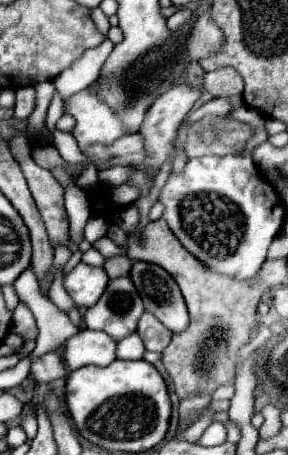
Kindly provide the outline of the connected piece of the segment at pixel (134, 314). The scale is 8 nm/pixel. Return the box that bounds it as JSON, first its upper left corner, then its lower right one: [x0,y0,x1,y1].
[84,277,144,341]

